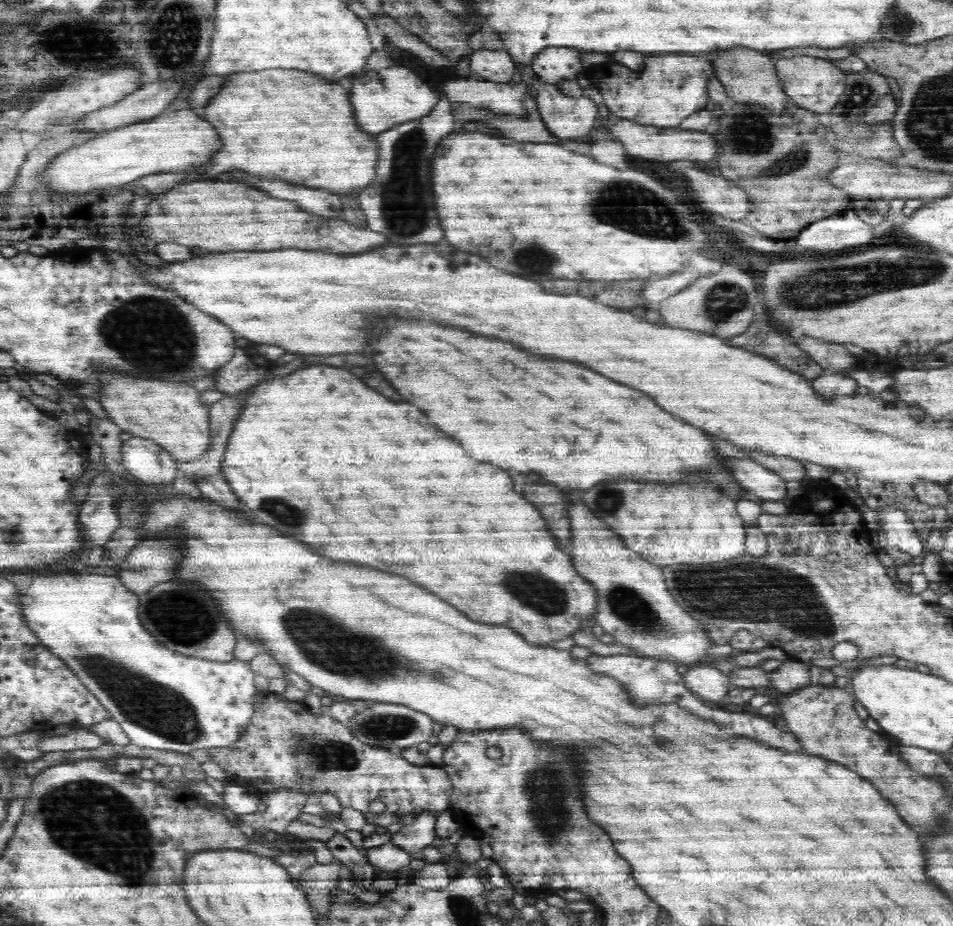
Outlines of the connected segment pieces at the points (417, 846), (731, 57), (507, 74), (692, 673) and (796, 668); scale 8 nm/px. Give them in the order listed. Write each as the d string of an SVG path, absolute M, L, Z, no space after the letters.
M422 812L417 815L414 822L392 833L387 843L408 854L421 850L424 846L432 844L436 837L434 829L436 817L436 815Z
M728 46L722 50L714 50L709 66L712 66L711 72L714 72L724 87L726 96L733 102L763 102L772 109L781 109L788 100L777 77L774 59L760 50L752 50L748 46Z
M503 48L477 50L470 57L470 75L492 83L508 84L512 81L514 69L514 62Z
M708 662L698 663L698 668L690 666L690 670L688 670L688 674L684 674L684 678L691 691L704 700L727 698L728 692L732 688L726 675L715 667L708 666Z
M788 658L776 670L768 671L768 684L782 693L796 690L810 683L809 665L796 659Z

